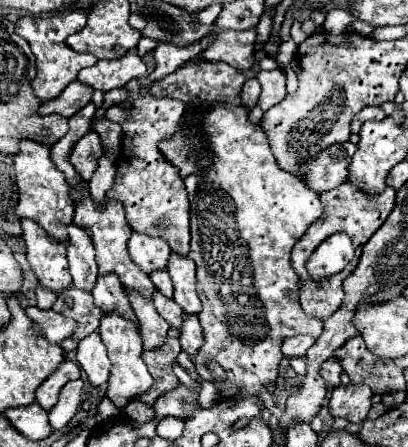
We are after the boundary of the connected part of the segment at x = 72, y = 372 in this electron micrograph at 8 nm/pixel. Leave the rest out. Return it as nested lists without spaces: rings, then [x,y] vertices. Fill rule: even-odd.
[[[66,359],[66,361],[60,365],[60,369],[54,371],[54,373],[38,387],[38,391],[36,391],[36,403],[38,403],[44,411],[50,411],[50,409],[56,405],[56,401],[58,401],[60,389],[62,389],[70,379],[78,379],[78,377],[80,377],[78,367],[76,367],[70,359]]]

